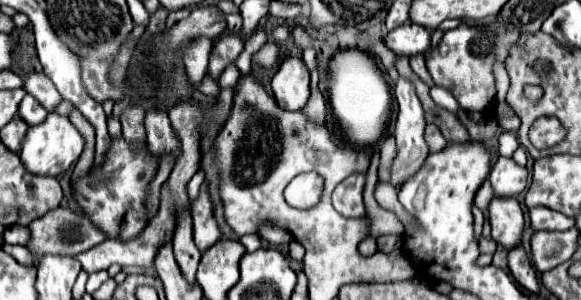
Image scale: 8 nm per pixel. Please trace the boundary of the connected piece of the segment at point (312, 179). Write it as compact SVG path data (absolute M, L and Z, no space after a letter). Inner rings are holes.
M301 173L289 181L283 197L292 207L309 209L319 202L322 191L323 179L317 173Z

